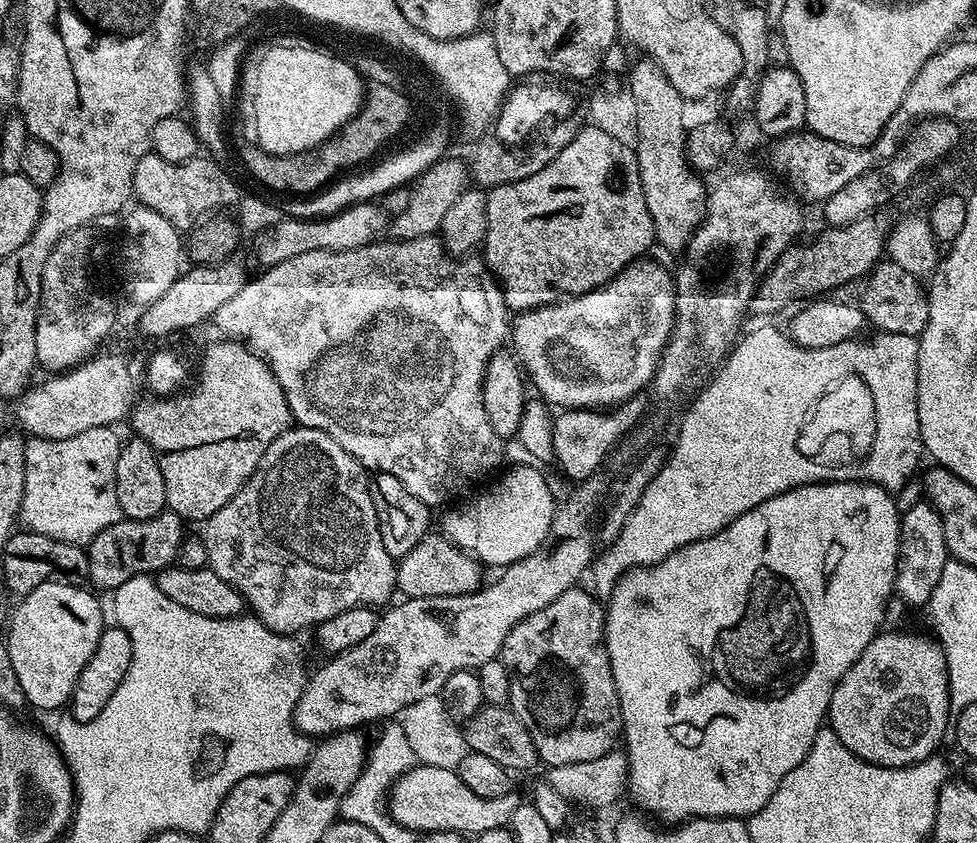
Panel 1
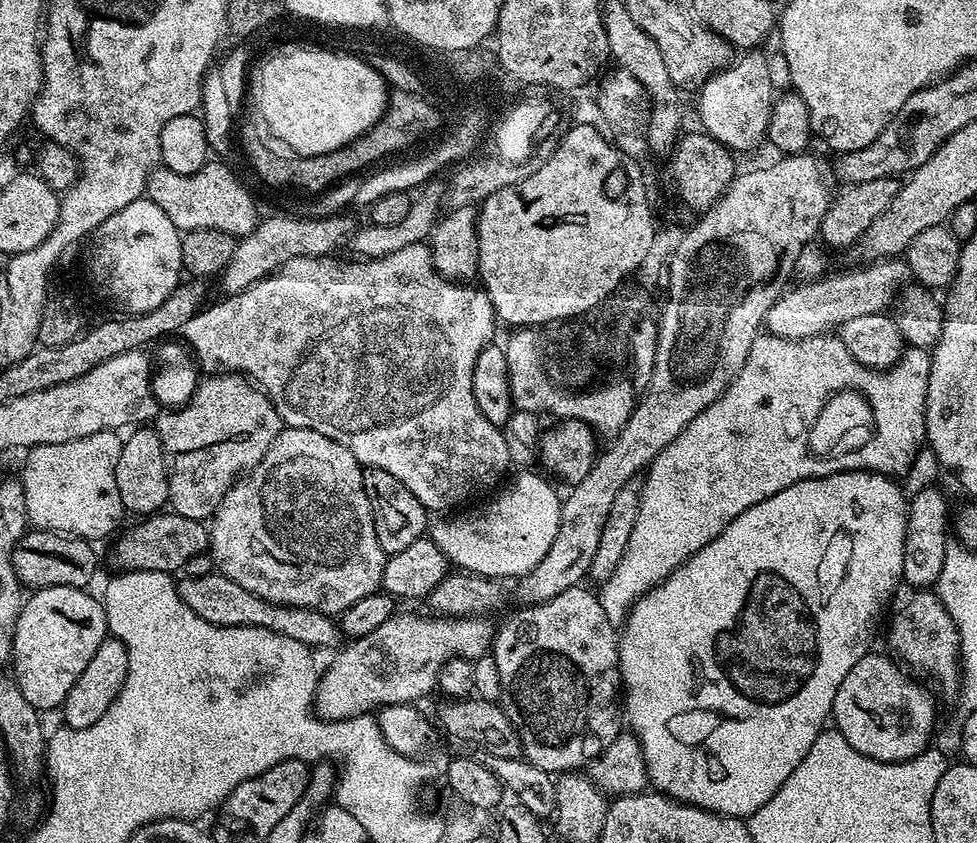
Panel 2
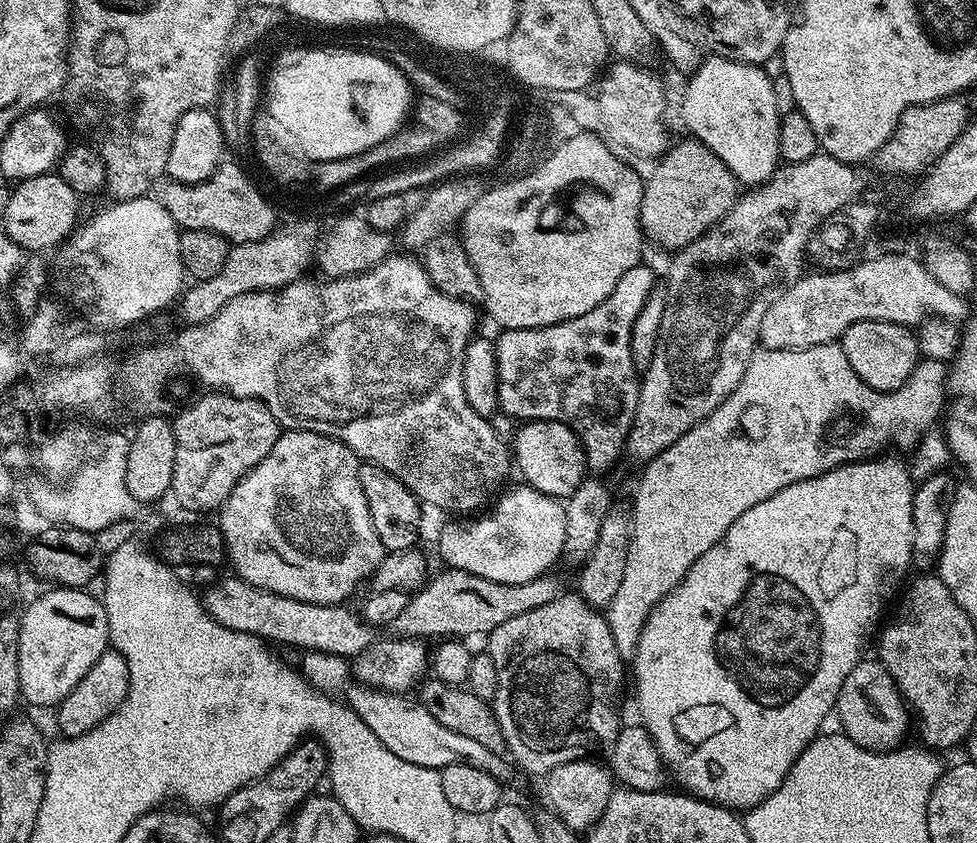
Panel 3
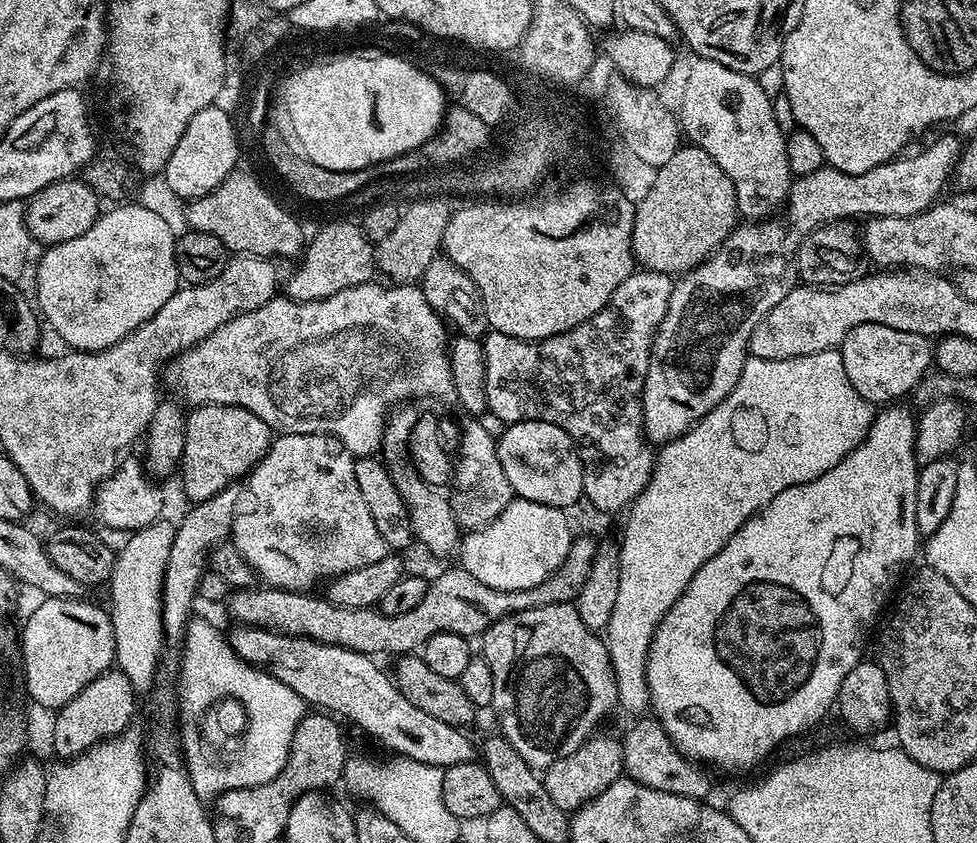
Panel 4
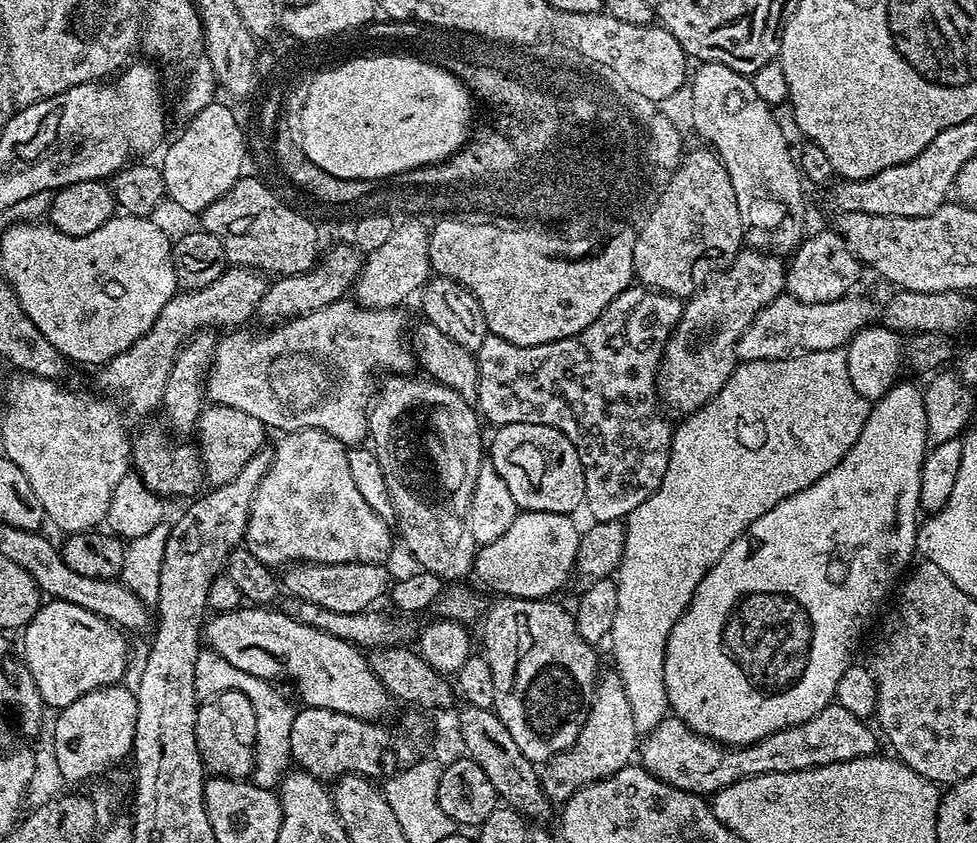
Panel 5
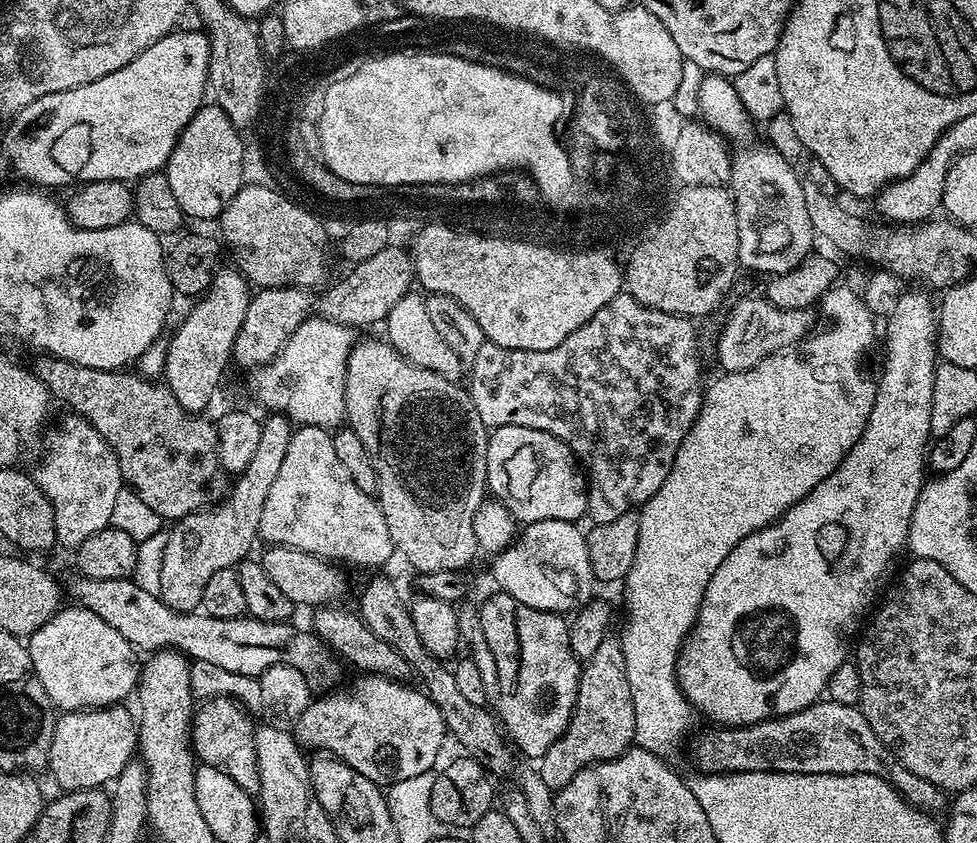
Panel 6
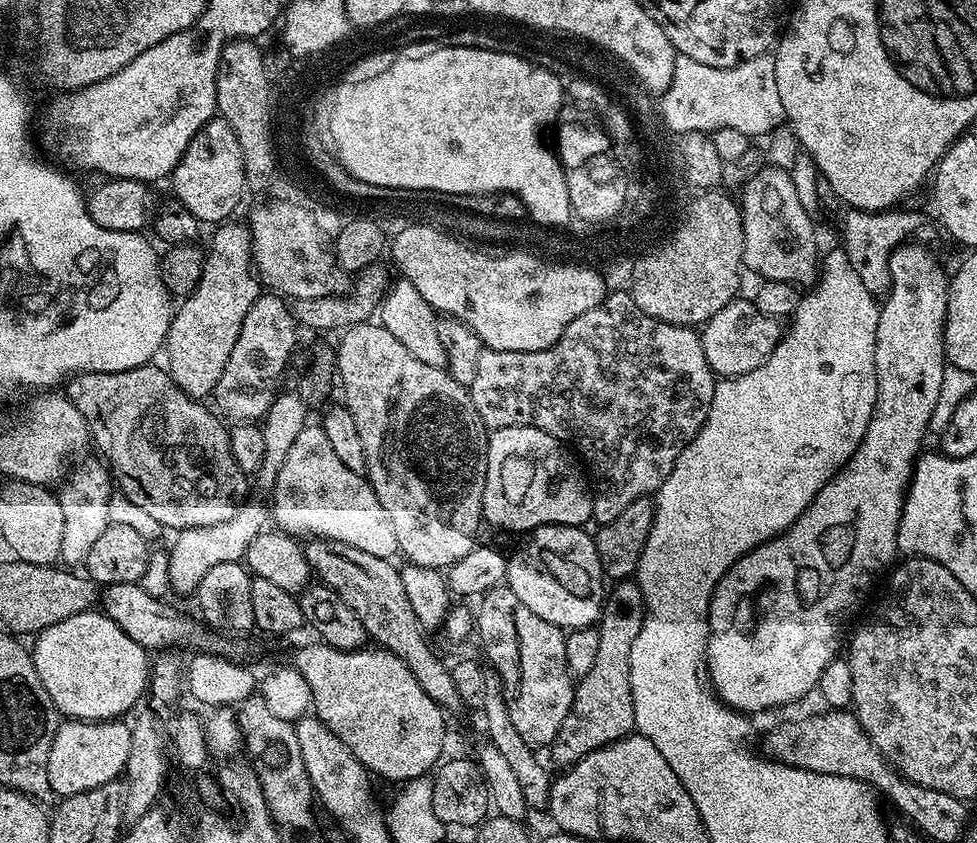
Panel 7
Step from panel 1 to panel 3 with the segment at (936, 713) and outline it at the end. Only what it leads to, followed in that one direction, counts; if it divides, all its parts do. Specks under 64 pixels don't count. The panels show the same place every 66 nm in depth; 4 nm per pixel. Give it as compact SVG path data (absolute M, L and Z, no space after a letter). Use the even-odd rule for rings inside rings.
M876 658L861 660L850 674L846 674L846 682L842 682L842 690L836 699L834 716L840 719L839 727L845 736L858 742L858 746L875 752L899 749L905 743L908 728L910 732L910 709L896 689L892 675Z

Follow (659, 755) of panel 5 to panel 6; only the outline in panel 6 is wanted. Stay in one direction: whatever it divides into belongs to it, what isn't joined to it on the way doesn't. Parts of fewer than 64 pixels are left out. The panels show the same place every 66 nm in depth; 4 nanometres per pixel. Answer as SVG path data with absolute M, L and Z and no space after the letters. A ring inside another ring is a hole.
M821 698L809 708L798 710L789 716L777 716L771 720L763 720L760 724L751 724L749 728L731 729L721 727L716 732L708 732L700 736L692 744L692 756L696 759L699 771L704 774L723 774L726 772L797 772L798 774L874 774L882 778L886 783L893 785L900 796L907 803L920 808L929 814L943 813L946 808L946 793L934 782L926 782L926 778L918 778L896 755L888 749L874 734L870 722L860 713L859 707L854 704L834 702L827 698Z

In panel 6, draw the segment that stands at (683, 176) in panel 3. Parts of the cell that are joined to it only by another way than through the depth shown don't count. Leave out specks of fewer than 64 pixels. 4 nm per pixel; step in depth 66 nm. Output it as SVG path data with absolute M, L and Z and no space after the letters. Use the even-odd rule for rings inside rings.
M694 190L684 192L670 212L672 220L658 224L650 230L642 246L629 256L634 262L626 262L625 285L636 301L654 309L676 316L697 318L714 311L729 292L739 271L738 218L735 202L730 202L722 190Z

